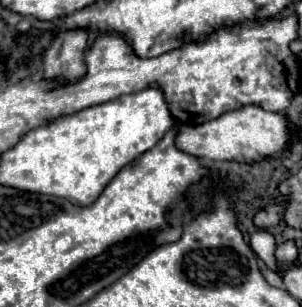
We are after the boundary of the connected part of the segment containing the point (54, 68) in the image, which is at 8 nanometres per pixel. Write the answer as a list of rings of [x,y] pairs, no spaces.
[[[84,28],[60,30],[44,54],[44,78],[60,82],[74,82],[84,76],[84,50],[88,32]]]

